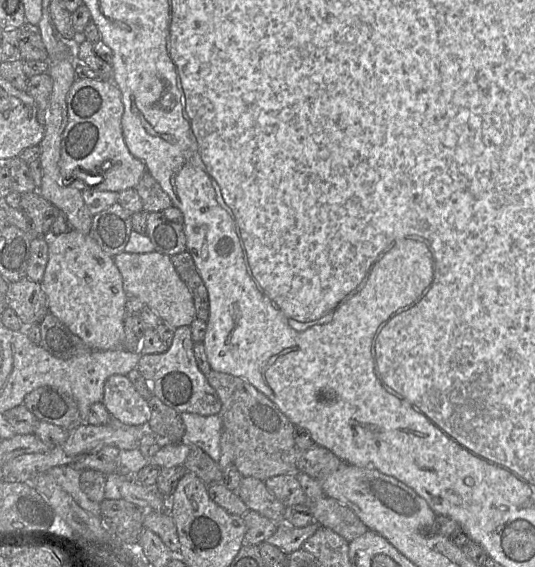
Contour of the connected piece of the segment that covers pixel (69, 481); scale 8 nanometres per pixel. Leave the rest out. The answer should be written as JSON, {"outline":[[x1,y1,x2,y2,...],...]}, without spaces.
{"outline":[[60,465,50,468,46,473,50,475,82,509,92,515,100,516,99,503,90,500,80,488,79,478,81,470,75,468,73,465]]}

